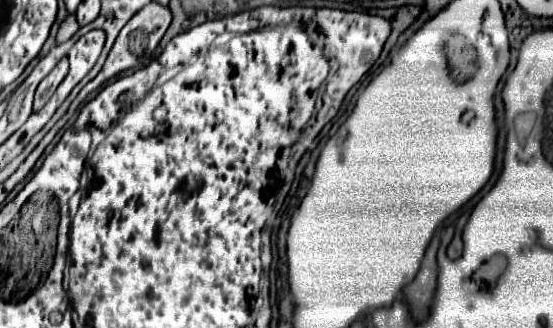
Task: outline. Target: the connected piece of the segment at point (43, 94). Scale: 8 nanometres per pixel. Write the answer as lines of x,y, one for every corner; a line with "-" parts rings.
63,58
43,80
41,84
37,86
37,92
35,92
35,102
33,102
33,112
39,112
47,102
49,98
53,96
53,92
57,90
57,86
61,84
61,80
67,76
67,58

